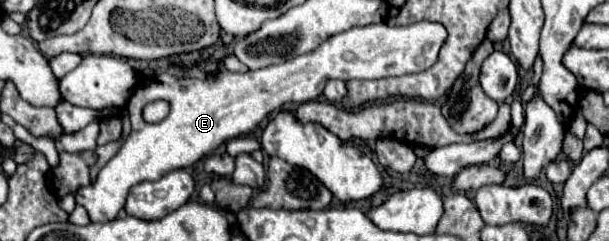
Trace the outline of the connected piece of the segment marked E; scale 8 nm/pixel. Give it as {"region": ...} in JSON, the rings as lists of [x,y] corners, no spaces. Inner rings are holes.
{"region":[[[420,21],[404,27],[372,23],[332,35],[318,49],[306,55],[258,71],[230,73],[220,69],[214,77],[206,79],[186,79],[170,73],[152,75],[140,83],[132,93],[132,101],[126,105],[132,125],[130,135],[122,143],[120,151],[100,169],[96,181],[74,193],[76,203],[86,207],[92,221],[112,221],[124,207],[130,187],[142,181],[162,179],[174,169],[194,165],[228,139],[256,129],[264,117],[280,109],[284,103],[306,103],[318,99],[330,79],[382,79],[426,71],[438,61],[438,53],[446,43],[446,37],[446,27],[436,21]],[[156,99],[166,99],[170,103],[170,113],[160,123],[146,123],[142,119],[142,109],[146,103]]]}

